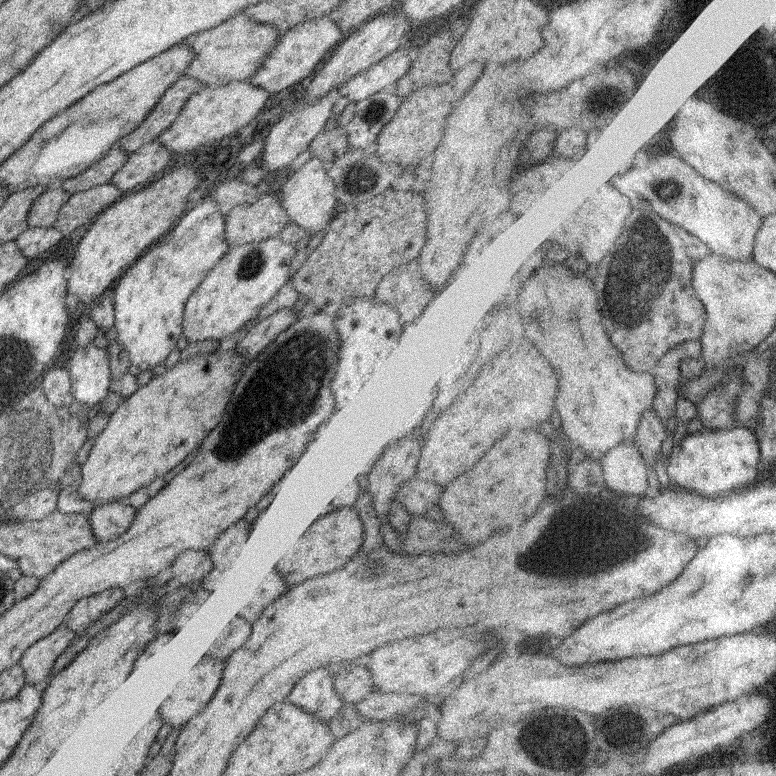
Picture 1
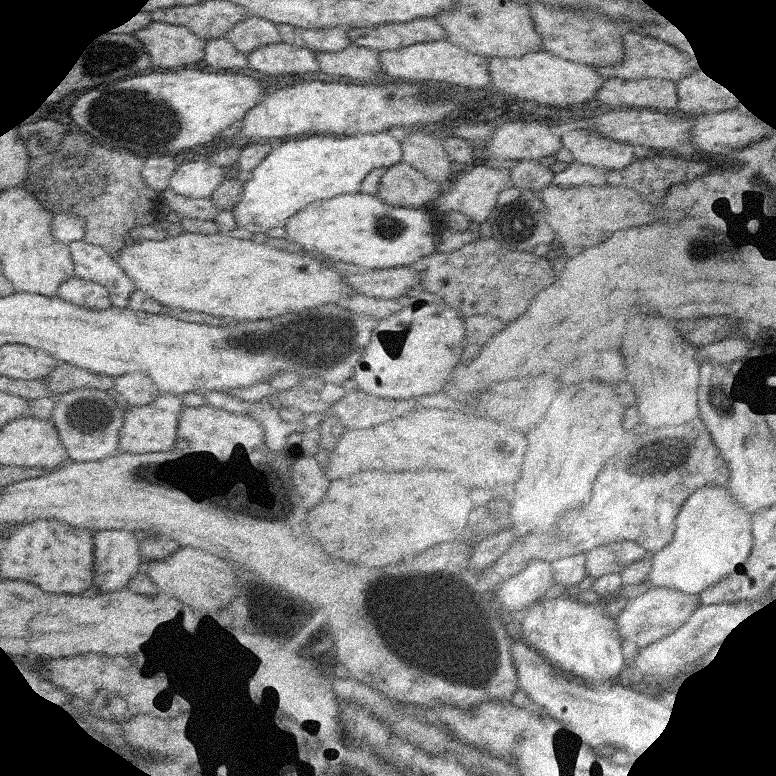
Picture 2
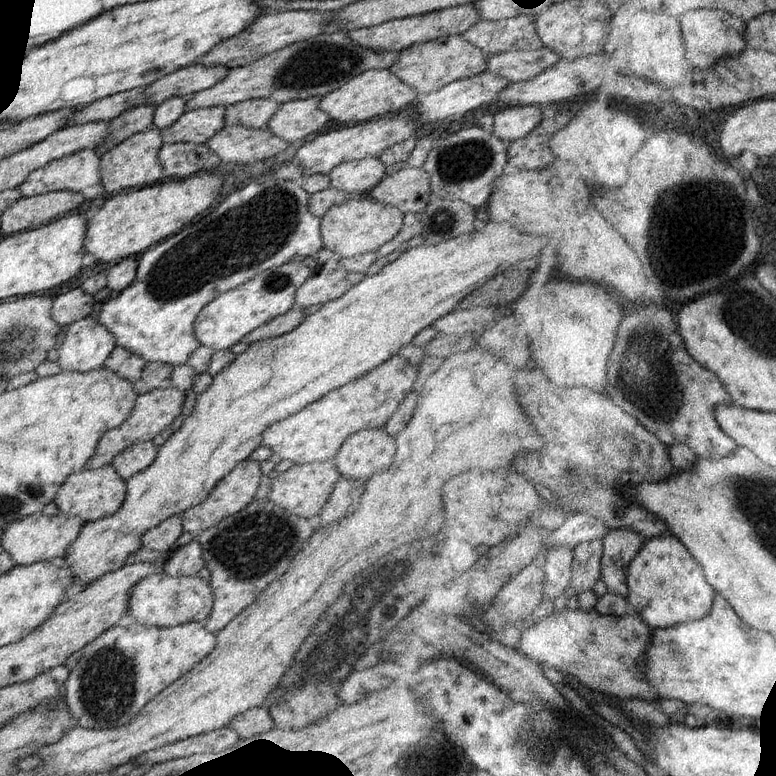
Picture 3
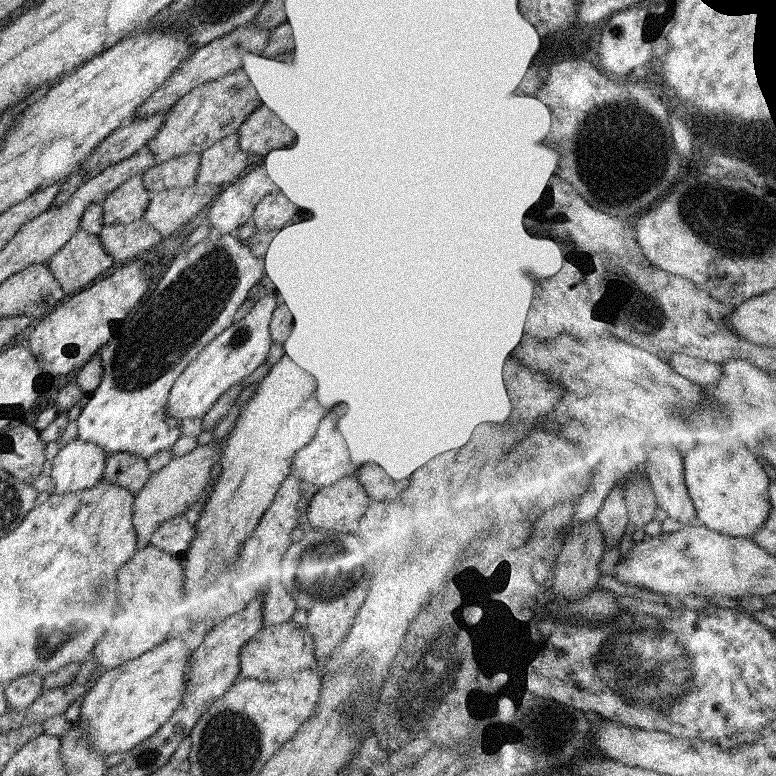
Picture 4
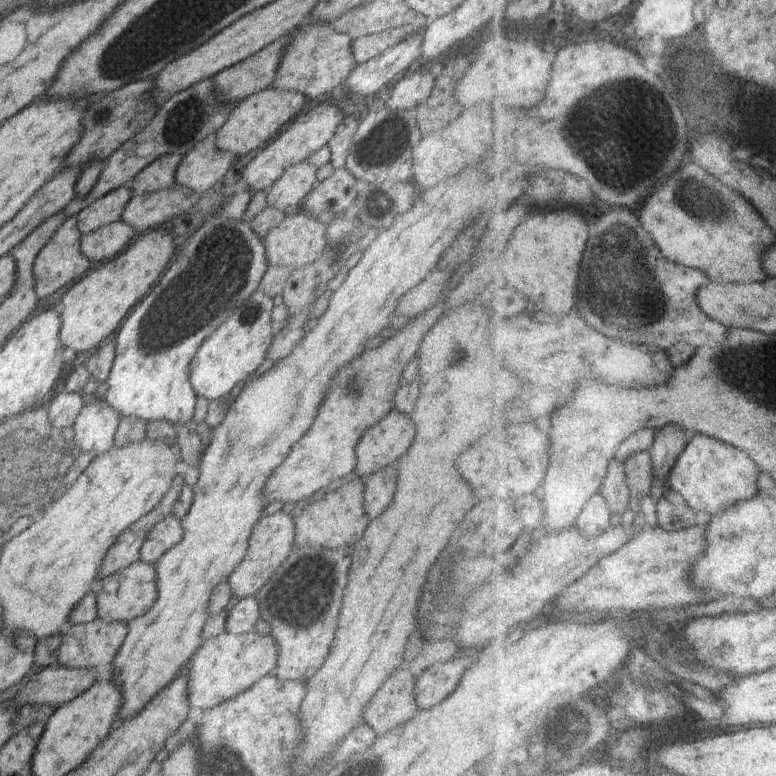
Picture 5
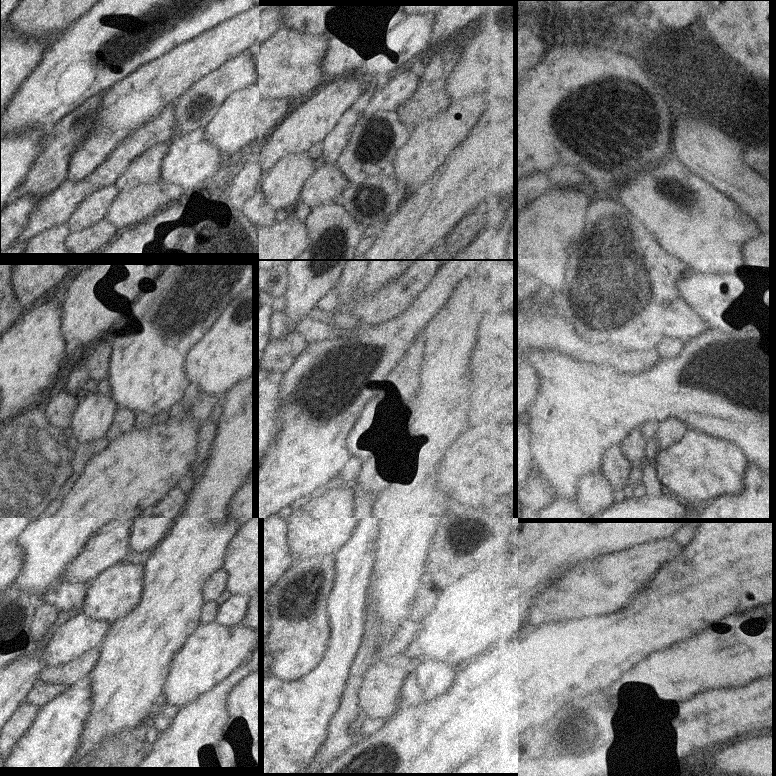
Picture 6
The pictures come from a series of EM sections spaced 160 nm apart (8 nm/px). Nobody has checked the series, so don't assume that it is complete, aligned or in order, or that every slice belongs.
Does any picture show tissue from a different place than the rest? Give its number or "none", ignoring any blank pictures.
none

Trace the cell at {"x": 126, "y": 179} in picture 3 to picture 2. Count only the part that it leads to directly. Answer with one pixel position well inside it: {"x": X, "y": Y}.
{"x": 169, "y": 47}

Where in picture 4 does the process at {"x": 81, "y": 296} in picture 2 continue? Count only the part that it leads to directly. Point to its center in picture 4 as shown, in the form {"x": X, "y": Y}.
{"x": 175, "y": 536}

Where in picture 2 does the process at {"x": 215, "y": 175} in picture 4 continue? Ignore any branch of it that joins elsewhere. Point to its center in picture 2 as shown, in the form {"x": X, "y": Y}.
{"x": 362, "y": 64}

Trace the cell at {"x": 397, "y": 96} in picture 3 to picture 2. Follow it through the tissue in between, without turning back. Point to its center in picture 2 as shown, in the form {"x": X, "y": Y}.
{"x": 441, "y": 61}

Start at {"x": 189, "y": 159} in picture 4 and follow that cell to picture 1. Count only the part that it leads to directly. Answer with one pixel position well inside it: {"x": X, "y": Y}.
{"x": 114, "y": 160}

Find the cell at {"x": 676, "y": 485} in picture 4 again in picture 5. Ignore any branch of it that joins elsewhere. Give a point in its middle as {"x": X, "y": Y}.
{"x": 671, "y": 443}

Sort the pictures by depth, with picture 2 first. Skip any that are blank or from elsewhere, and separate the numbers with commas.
2, 1, 6, 5, 3, 4

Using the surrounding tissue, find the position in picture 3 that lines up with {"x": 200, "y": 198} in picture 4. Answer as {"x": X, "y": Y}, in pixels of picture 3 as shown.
{"x": 279, "y": 148}

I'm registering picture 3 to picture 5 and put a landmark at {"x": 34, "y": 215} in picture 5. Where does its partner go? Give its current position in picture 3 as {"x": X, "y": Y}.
{"x": 109, "y": 109}

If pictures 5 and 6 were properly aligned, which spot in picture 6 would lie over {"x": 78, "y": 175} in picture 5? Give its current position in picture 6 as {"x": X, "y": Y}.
{"x": 78, "y": 168}

